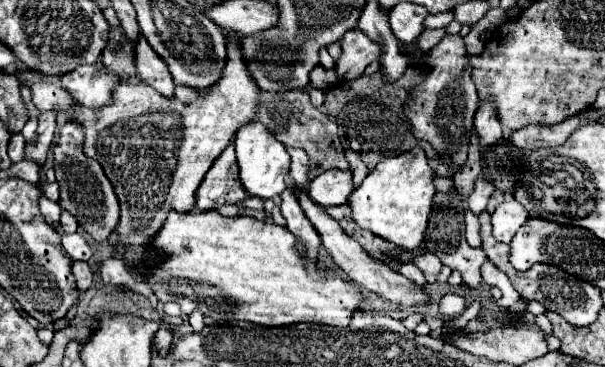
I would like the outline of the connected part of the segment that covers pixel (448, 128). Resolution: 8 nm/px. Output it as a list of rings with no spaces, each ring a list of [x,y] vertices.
[[[446,34],[438,46],[428,50],[426,64],[432,72],[410,92],[406,114],[410,118],[414,136],[428,140],[440,154],[442,162],[452,164],[458,170],[466,162],[470,130],[474,124],[474,112],[478,108],[478,94],[470,78],[470,56],[466,52],[464,38],[460,34]]]

